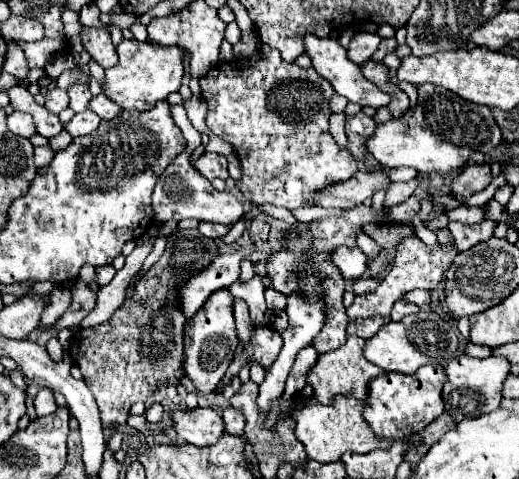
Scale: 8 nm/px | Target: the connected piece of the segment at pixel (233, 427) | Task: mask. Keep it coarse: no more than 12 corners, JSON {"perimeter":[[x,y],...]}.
{"perimeter":[[233,406],[223,408],[225,432],[243,434],[245,416]]}

